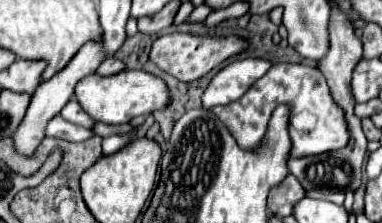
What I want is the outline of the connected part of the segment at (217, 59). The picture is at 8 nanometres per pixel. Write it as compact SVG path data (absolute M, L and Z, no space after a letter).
M172 33L172 35L160 35L150 51L150 59L166 73L180 81L194 81L218 67L224 59L238 55L246 49L246 43L238 37L224 37L224 39L214 39L214 37L194 37L188 33Z

